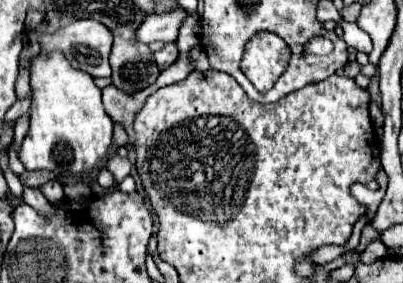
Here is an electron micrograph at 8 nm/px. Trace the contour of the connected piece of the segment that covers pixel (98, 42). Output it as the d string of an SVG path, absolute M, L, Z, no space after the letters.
M93 19L73 21L69 25L61 27L57 33L41 37L43 51L53 51L53 49L63 51L73 67L89 73L91 77L111 77L111 65L109 65L111 43L113 43L113 35L109 33L109 29L105 29L105 25L101 25L99 21L93 21Z

